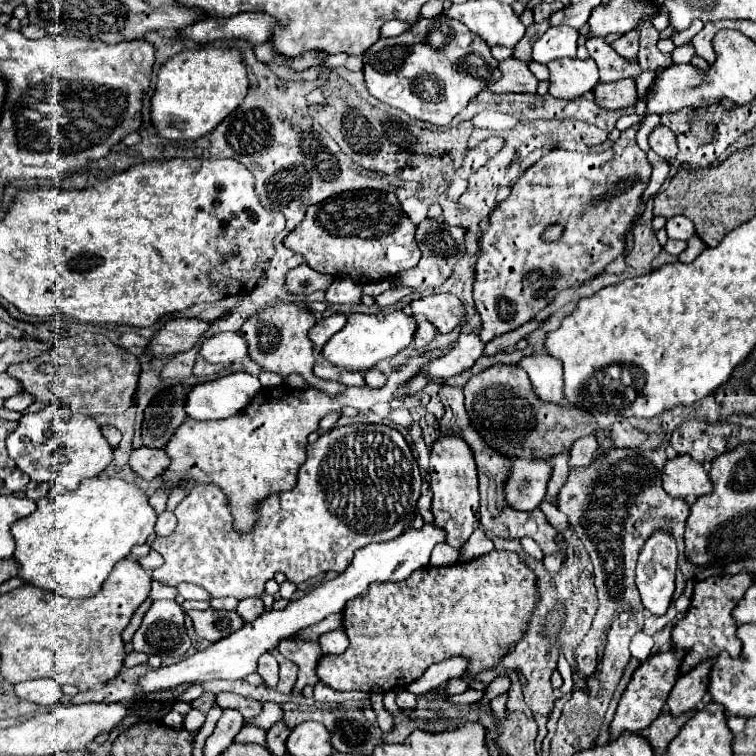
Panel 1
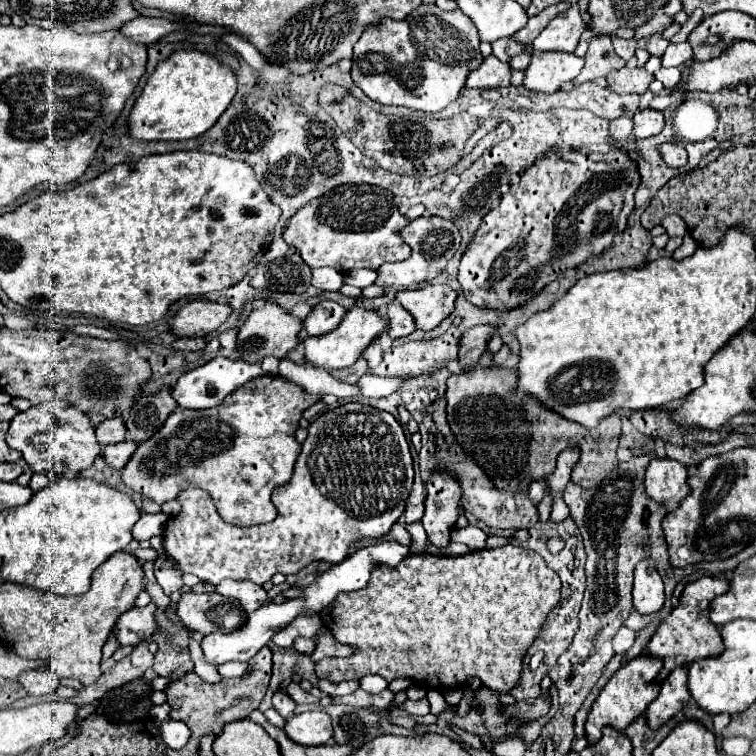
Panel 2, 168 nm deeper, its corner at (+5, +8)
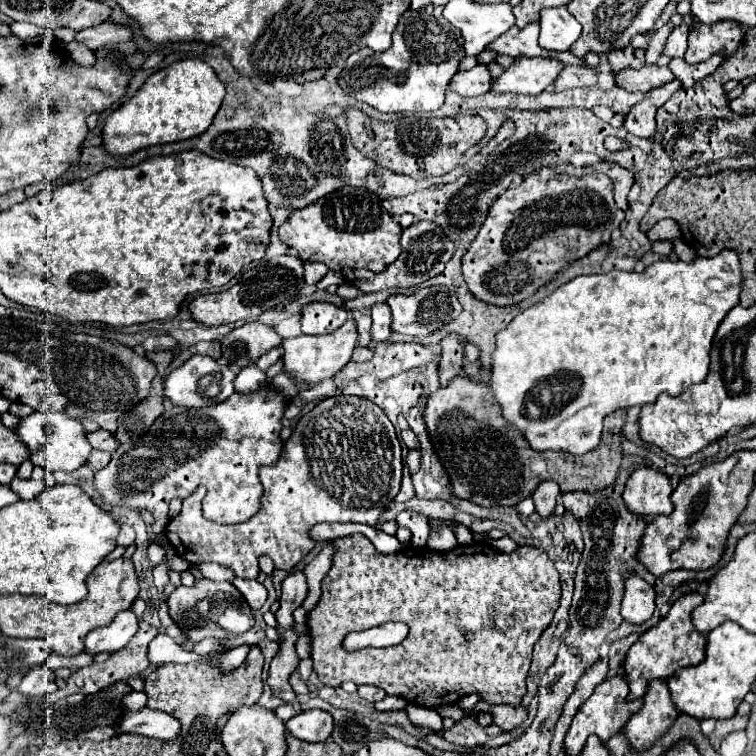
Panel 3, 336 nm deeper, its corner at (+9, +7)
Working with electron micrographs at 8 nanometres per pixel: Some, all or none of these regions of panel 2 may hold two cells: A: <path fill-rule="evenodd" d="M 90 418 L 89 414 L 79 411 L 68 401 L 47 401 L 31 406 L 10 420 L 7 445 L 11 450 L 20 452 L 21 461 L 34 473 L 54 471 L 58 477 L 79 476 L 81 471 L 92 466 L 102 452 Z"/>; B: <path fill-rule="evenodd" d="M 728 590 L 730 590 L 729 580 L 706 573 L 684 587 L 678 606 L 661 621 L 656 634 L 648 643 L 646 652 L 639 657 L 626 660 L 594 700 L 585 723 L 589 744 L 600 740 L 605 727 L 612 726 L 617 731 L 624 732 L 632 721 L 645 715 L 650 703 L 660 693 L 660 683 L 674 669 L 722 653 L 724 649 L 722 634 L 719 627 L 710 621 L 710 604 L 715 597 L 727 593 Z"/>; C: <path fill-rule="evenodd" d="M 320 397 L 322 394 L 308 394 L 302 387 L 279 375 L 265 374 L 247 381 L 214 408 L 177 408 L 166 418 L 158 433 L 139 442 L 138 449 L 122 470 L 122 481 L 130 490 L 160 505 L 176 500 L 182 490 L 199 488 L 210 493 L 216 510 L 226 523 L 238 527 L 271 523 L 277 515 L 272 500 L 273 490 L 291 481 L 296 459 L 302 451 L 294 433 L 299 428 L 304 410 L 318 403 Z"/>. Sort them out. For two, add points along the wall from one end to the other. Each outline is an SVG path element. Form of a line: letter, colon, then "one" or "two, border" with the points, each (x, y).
A: one
B: two, border (646, 652), (662, 661), (662, 668), (656, 678), (659, 683)
C: one

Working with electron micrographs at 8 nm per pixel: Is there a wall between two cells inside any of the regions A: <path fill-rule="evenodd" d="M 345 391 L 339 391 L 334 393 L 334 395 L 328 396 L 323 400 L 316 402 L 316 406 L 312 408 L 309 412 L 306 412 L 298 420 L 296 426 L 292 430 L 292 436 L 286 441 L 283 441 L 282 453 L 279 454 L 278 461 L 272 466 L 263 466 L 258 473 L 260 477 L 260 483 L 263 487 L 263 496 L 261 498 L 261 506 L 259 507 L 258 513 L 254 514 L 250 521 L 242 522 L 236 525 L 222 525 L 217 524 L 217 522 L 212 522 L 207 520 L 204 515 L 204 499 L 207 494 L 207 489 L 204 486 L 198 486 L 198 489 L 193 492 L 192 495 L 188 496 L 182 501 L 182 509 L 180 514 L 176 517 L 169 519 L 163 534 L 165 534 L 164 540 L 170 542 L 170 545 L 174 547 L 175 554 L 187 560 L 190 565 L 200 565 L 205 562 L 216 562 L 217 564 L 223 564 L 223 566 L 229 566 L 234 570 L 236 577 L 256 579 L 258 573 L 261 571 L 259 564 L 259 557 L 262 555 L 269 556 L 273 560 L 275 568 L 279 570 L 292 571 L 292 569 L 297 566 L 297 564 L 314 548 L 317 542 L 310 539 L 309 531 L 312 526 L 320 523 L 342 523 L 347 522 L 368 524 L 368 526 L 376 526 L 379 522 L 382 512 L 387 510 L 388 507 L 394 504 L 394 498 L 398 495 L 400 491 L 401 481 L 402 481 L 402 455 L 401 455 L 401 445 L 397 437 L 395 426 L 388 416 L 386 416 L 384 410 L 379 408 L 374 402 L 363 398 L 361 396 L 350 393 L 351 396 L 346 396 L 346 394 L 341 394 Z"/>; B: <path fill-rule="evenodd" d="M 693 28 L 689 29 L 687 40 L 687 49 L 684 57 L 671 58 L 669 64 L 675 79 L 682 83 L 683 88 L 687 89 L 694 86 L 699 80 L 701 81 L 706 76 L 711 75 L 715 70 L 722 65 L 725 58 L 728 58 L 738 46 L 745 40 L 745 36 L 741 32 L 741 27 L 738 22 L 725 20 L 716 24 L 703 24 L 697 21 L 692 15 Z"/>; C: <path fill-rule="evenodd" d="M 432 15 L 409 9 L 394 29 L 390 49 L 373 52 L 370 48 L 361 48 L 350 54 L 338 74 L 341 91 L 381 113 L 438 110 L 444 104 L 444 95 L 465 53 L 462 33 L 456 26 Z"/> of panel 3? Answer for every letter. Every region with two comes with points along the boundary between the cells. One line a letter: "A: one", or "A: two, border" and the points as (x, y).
A: one
B: two, border (682, 57), (689, 63), (697, 63), (713, 53), (719, 53), (724, 59)
C: one

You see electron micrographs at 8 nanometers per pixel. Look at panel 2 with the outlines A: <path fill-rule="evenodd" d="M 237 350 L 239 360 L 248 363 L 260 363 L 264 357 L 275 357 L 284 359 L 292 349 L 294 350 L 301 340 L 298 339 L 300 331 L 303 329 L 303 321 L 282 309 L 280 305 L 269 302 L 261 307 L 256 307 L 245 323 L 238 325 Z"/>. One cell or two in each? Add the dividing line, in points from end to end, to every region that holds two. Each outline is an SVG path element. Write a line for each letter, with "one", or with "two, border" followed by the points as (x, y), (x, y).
A: one

